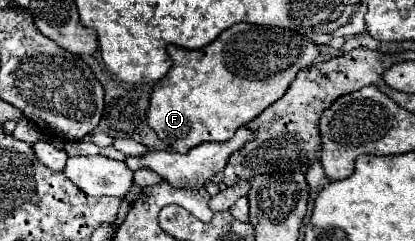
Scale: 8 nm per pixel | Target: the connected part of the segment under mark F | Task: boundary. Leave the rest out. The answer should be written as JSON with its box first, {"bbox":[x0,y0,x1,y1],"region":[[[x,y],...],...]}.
{"bbox":[146,22,318,152],"region":[[[244,22],[224,30],[214,42],[200,50],[186,50],[170,44],[168,54],[172,58],[172,68],[162,80],[154,84],[146,118],[148,126],[162,142],[166,142],[176,152],[188,152],[202,142],[230,140],[236,128],[246,126],[258,118],[270,104],[286,94],[290,82],[300,70],[312,66],[312,62],[318,58],[318,46],[286,28],[266,28]]]}

